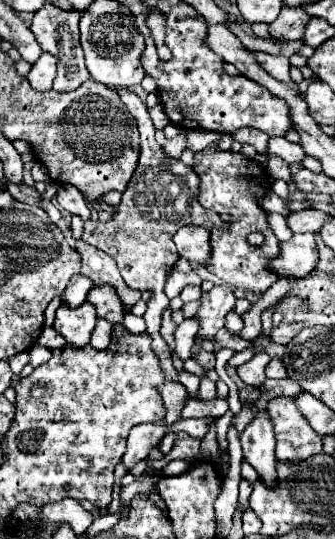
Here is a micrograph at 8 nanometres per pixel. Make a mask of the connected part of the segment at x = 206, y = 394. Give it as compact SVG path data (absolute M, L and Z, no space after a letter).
M203 377L201 379L198 395L200 399L205 401L209 401L216 398L216 384L207 377Z

